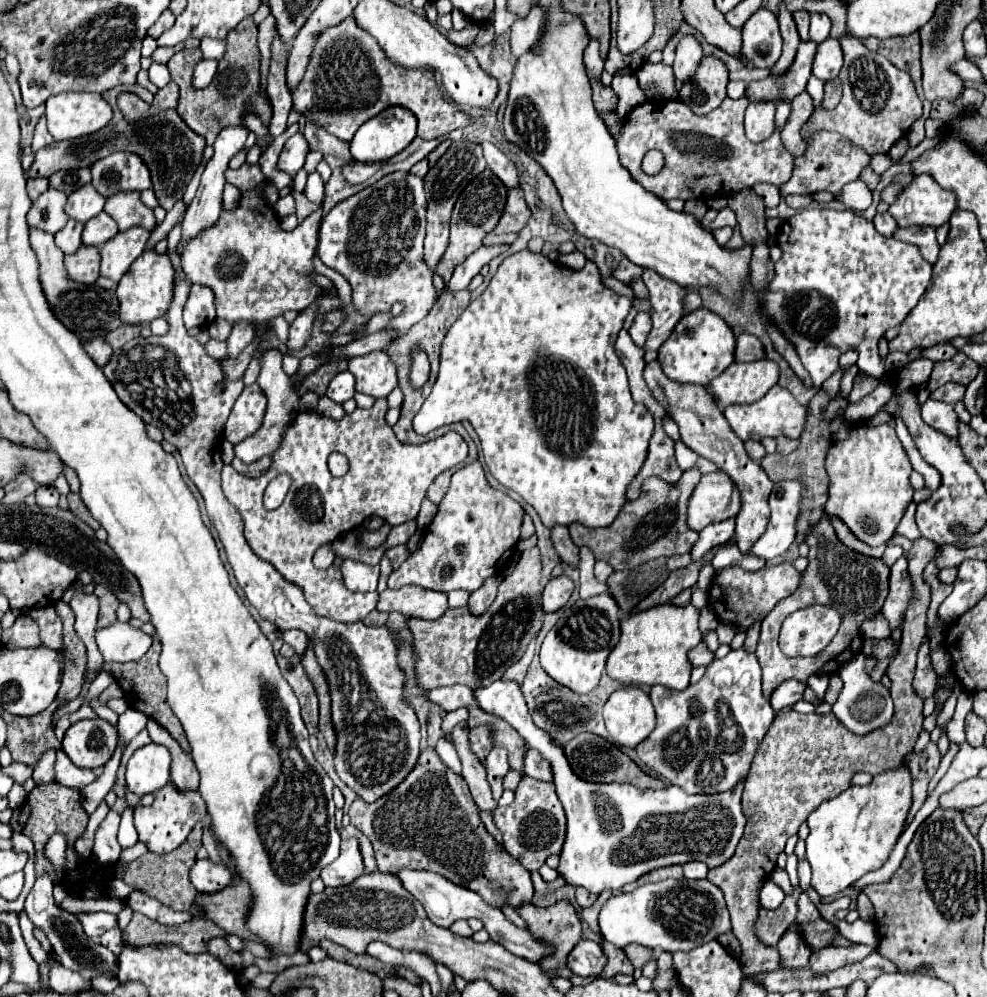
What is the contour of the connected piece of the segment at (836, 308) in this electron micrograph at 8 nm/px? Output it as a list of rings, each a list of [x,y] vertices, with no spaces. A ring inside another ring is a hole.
[[[806,208],[790,220],[784,220],[776,234],[776,244],[782,250],[782,258],[776,262],[776,276],[768,286],[766,314],[774,318],[796,346],[814,386],[820,388],[838,370],[838,356],[848,348],[858,350],[860,370],[874,378],[884,376],[886,364],[885,358],[880,356],[878,340],[888,328],[900,324],[908,316],[930,282],[932,264],[924,262],[920,248],[898,242],[896,238],[884,238],[874,224],[858,212],[832,208]]]

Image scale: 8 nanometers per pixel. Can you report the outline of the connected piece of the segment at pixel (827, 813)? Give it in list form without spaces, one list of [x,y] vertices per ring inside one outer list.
[[[900,764],[874,776],[868,786],[850,786],[836,798],[822,802],[822,806],[812,812],[812,816],[808,818],[810,834],[806,838],[806,858],[812,866],[812,886],[816,888],[820,898],[828,898],[846,890],[852,882],[856,882],[864,874],[878,870],[886,864],[900,834],[904,832],[906,816],[912,806],[912,782],[914,778],[910,768],[906,764]]]

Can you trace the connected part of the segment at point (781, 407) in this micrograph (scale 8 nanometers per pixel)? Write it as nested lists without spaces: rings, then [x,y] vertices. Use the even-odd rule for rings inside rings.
[[[772,386],[760,400],[754,404],[736,404],[724,410],[724,416],[734,430],[734,434],[742,440],[762,440],[764,436],[786,436],[786,438],[800,438],[808,420],[808,408],[802,406],[786,388]]]

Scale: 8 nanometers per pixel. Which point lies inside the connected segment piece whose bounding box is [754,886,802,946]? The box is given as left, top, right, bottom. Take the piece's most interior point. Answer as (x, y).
(770, 925)

